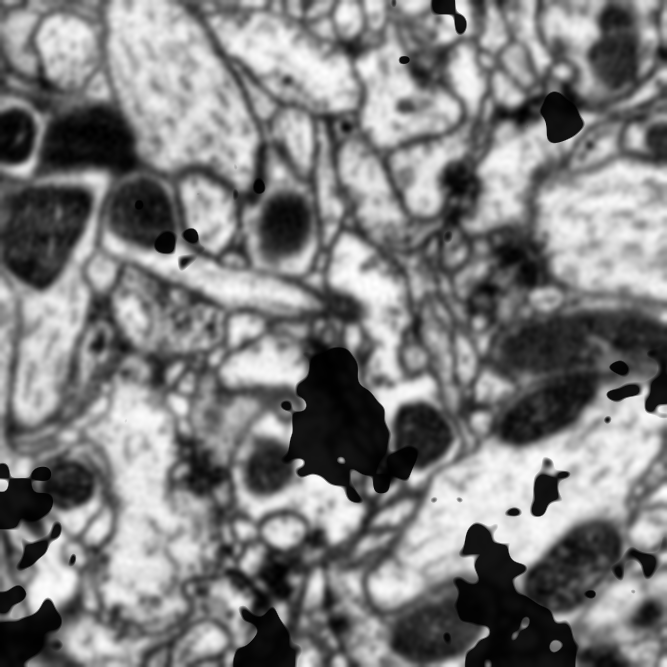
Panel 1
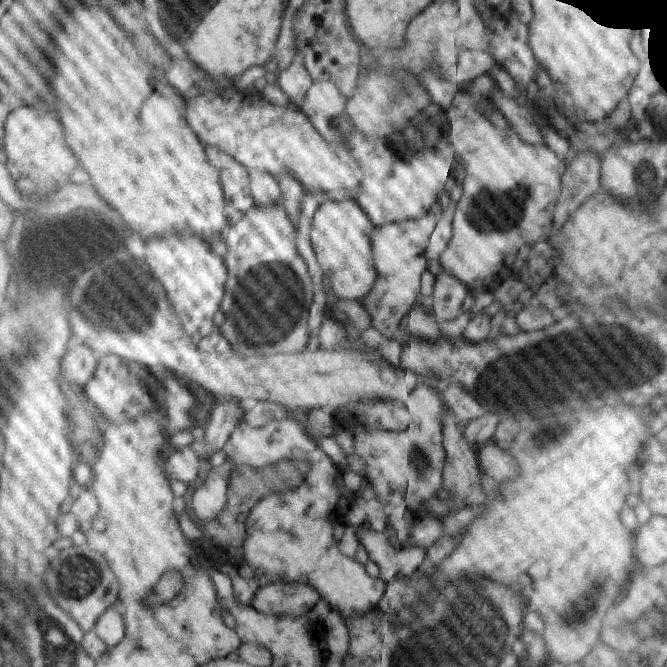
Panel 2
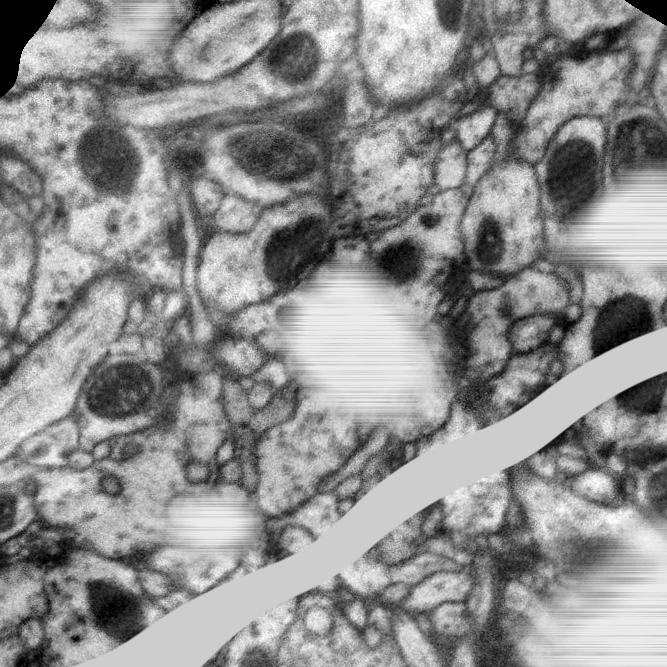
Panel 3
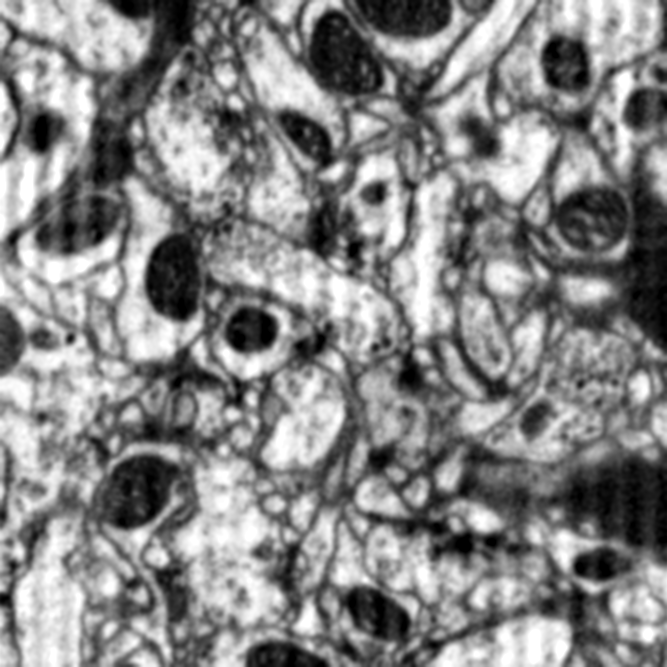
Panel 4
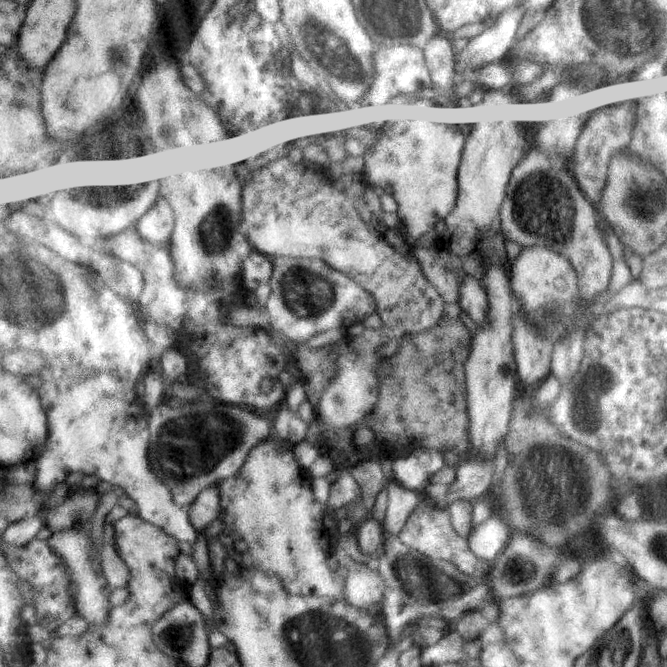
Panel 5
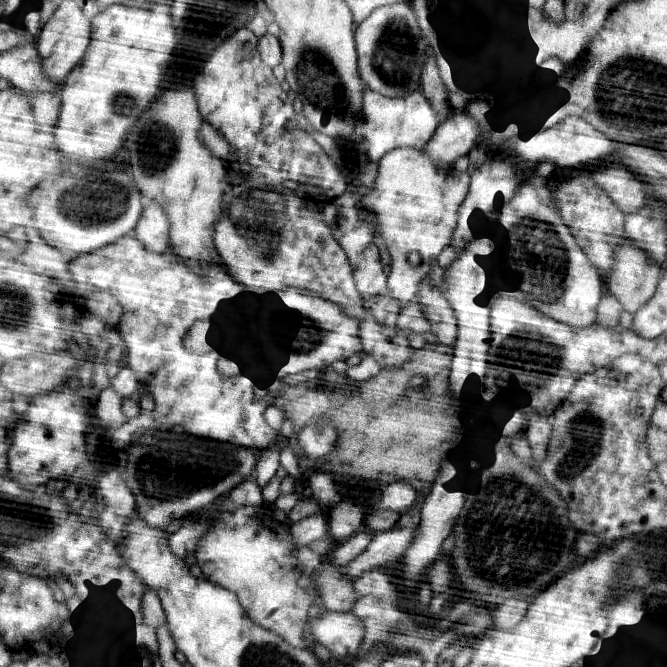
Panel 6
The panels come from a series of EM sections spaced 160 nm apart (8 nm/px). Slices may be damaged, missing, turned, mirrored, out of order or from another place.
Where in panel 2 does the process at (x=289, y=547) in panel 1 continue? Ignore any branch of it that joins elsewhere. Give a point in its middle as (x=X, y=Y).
(x=277, y=599)

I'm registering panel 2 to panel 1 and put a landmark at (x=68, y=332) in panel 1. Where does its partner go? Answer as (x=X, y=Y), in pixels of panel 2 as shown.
(x=60, y=425)

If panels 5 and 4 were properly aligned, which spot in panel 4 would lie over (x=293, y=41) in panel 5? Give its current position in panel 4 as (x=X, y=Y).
(x=249, y=95)

